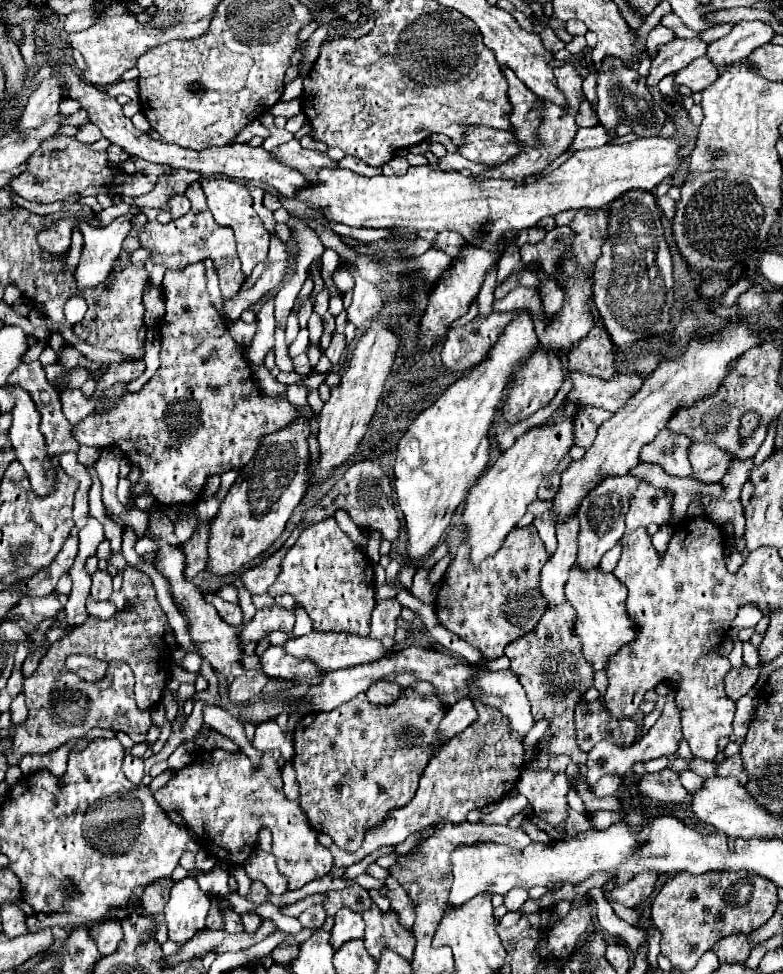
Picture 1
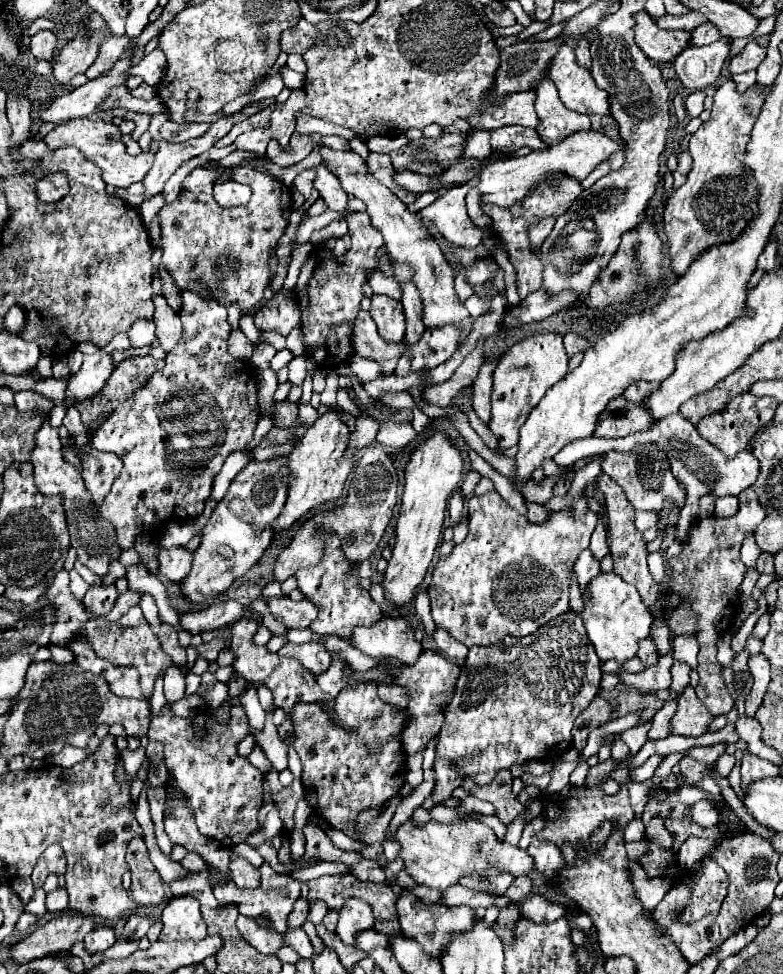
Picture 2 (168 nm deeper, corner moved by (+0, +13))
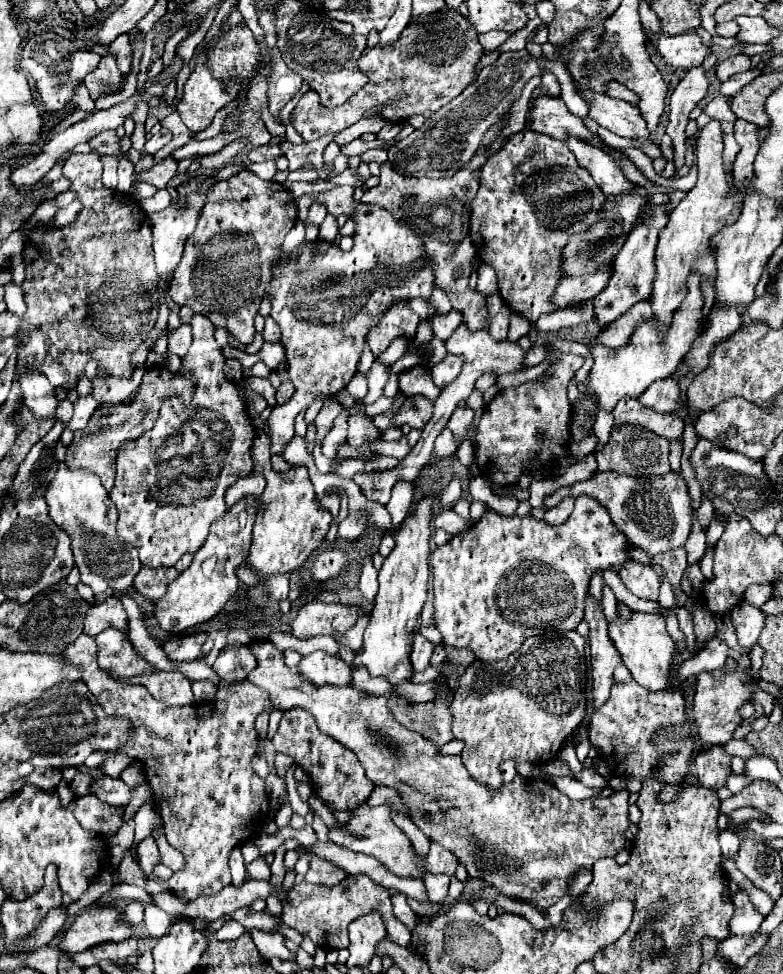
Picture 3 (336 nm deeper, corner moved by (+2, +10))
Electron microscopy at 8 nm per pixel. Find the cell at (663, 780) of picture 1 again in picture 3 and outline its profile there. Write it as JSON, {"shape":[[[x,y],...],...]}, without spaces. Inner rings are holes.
{"shape":[[[712,746],[710,750],[700,752],[694,762],[702,786],[714,790],[726,786],[726,778],[732,774],[732,756],[726,754],[722,746]]]}

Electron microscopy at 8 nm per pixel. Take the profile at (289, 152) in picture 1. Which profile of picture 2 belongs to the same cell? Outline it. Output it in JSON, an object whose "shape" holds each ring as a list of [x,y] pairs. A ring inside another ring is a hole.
{"shape":[[[322,147],[320,155],[324,159],[324,167],[338,177],[342,189],[366,203],[370,223],[374,229],[382,233],[388,247],[390,261],[394,265],[410,265],[414,269],[412,283],[416,285],[422,299],[422,313],[420,313],[422,323],[426,327],[438,327],[446,323],[466,323],[466,335],[468,335],[474,319],[470,317],[466,307],[458,303],[454,291],[454,269],[448,265],[438,241],[426,233],[428,229],[422,225],[422,221],[414,213],[408,213],[406,205],[366,171],[366,163],[358,153],[334,151],[330,147]]]}

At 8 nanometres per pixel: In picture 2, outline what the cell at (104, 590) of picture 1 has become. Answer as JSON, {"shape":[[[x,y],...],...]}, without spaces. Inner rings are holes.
{"shape":[[[92,585],[88,589],[88,593],[84,595],[82,603],[84,603],[84,607],[88,607],[90,611],[94,611],[98,615],[106,615],[112,609],[116,597],[118,597],[118,593],[116,593],[114,585],[100,585],[100,587]]]}

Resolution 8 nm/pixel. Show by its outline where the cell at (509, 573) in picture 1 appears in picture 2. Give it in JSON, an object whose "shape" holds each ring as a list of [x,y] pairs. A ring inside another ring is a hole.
{"shape":[[[490,491],[482,497],[472,497],[468,501],[468,525],[470,531],[466,539],[452,549],[448,559],[434,567],[432,583],[428,587],[434,623],[446,629],[454,639],[466,647],[474,645],[494,645],[506,635],[524,637],[536,631],[542,623],[548,623],[568,605],[568,569],[574,565],[580,551],[590,543],[590,535],[596,527],[598,515],[588,509],[586,497],[580,497],[572,511],[552,513],[546,523],[530,523],[524,515],[516,513],[508,503]]]}

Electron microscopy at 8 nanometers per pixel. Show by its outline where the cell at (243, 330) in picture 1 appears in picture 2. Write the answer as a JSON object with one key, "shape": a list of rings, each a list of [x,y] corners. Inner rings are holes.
{"shape":[[[232,333],[232,335],[230,335],[230,339],[228,339],[228,351],[230,351],[236,359],[242,359],[242,361],[246,361],[246,357],[252,353],[250,343],[248,343],[248,339],[244,337],[244,333]]]}

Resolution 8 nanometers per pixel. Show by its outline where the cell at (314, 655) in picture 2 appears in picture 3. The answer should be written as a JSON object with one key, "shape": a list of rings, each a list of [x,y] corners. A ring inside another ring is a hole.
{"shape":[[[314,652],[298,664],[300,672],[316,686],[332,684],[332,686],[350,686],[352,684],[352,668],[338,656],[326,652]]]}

